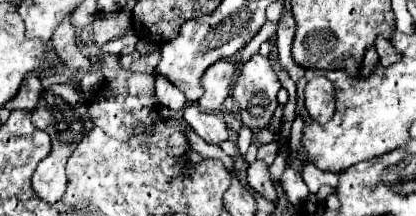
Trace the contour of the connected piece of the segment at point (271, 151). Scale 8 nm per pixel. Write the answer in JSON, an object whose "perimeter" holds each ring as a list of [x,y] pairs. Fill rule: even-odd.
{"perimeter":[[[277,143],[263,145],[263,147],[257,151],[257,159],[261,159],[261,161],[263,161],[263,163],[267,163],[267,165],[271,165],[271,163],[275,161],[275,157],[277,157],[277,151],[279,151]]]}

